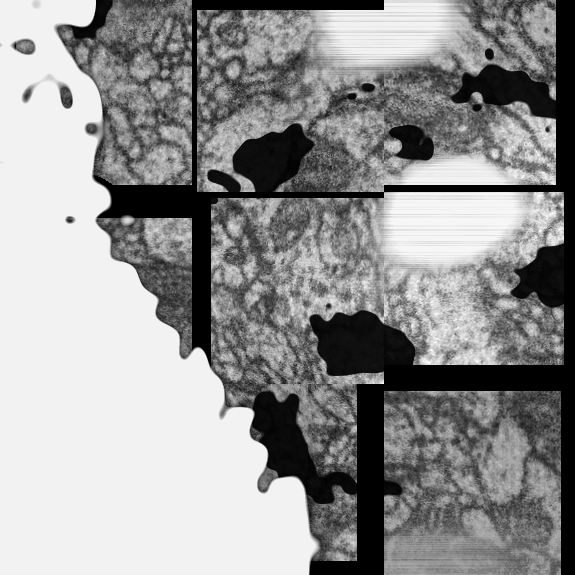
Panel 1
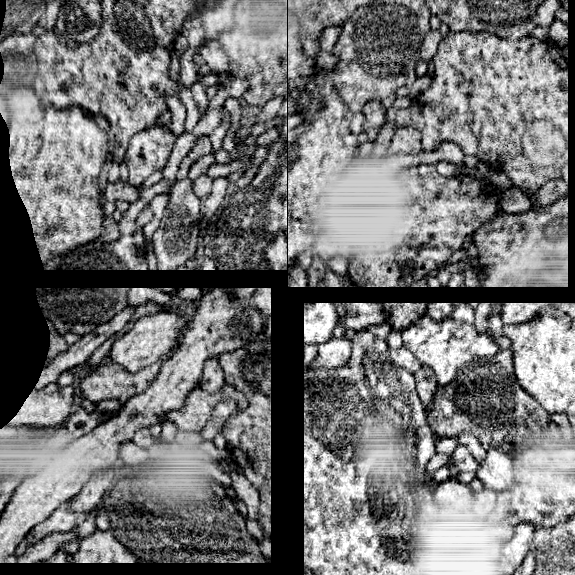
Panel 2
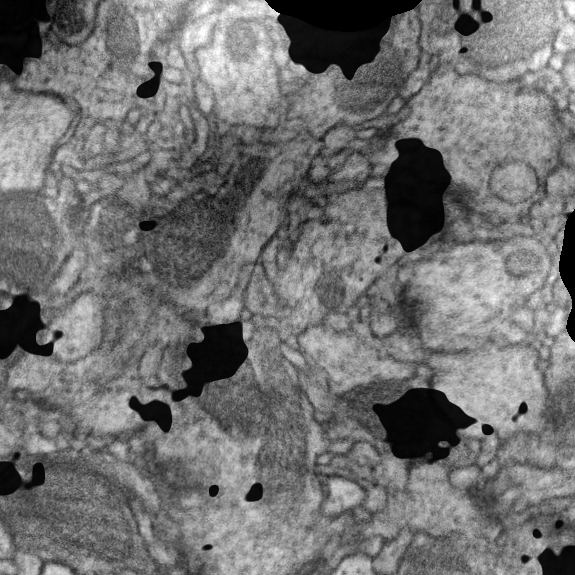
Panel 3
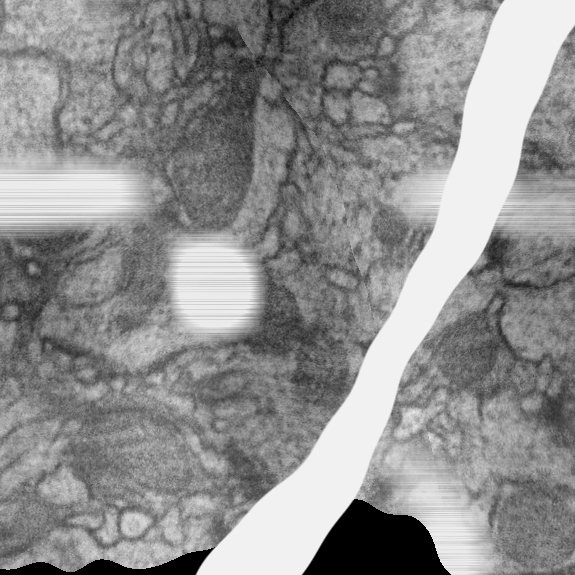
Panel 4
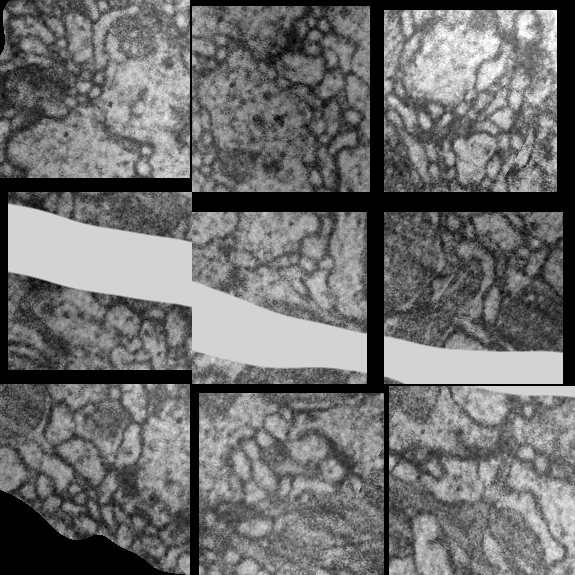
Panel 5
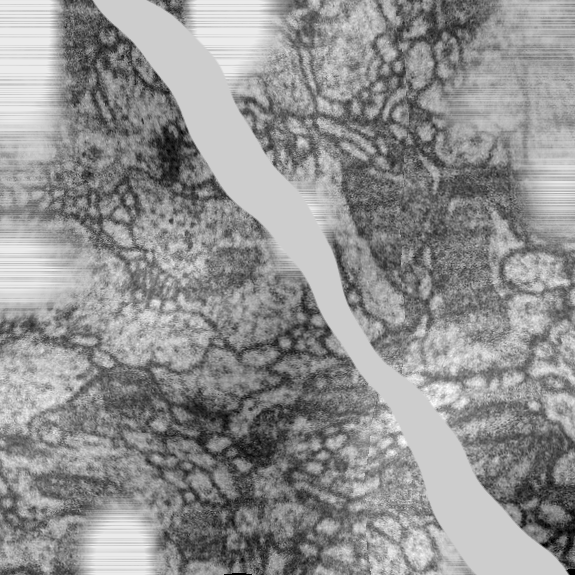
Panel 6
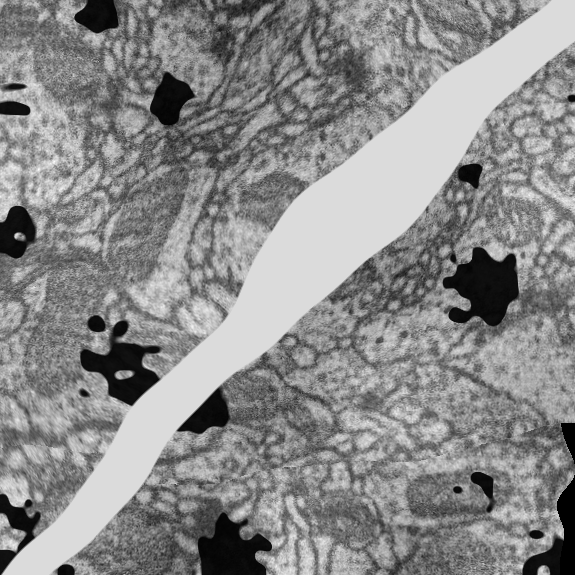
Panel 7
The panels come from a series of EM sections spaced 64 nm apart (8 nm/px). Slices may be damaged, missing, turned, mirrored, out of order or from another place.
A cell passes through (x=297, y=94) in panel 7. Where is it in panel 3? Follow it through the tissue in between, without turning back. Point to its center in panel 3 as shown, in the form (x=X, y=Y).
(x=352, y=168)

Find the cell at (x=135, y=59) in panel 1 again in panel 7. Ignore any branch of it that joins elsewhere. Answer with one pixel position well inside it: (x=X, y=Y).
(x=430, y=430)

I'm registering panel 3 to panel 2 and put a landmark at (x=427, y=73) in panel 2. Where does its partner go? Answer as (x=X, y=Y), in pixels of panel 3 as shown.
(x=402, y=109)

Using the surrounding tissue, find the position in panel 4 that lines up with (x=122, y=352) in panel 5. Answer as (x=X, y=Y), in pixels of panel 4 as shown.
(x=452, y=431)

